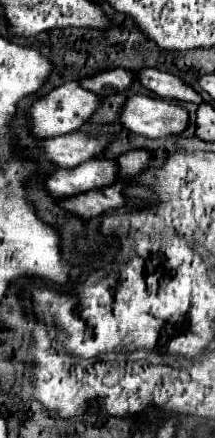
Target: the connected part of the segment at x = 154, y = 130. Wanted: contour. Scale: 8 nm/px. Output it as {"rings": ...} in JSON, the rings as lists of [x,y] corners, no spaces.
{"rings":[[[131,96],[121,112],[121,124],[147,138],[175,136],[187,130],[189,112],[187,108],[161,98]]]}

